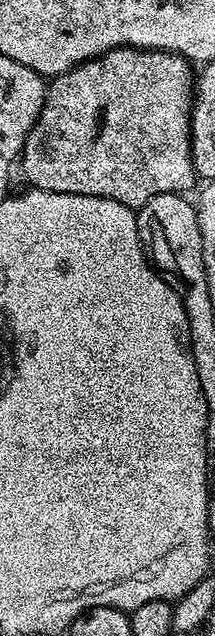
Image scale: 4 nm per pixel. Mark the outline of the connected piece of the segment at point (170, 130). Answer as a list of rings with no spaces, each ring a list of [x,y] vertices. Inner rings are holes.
[[[112,48],[102,56],[95,56],[91,60],[85,60],[82,64],[76,64],[71,70],[52,77],[45,89],[45,101],[41,107],[37,121],[33,124],[21,147],[19,164],[21,172],[30,189],[39,192],[58,192],[59,194],[83,194],[84,196],[102,196],[111,198],[123,206],[134,210],[143,207],[148,200],[159,194],[188,193],[193,180],[198,179],[198,174],[193,168],[193,155],[191,154],[191,142],[189,141],[189,122],[191,109],[195,95],[195,68],[190,61],[176,52],[159,52],[152,48]]]

